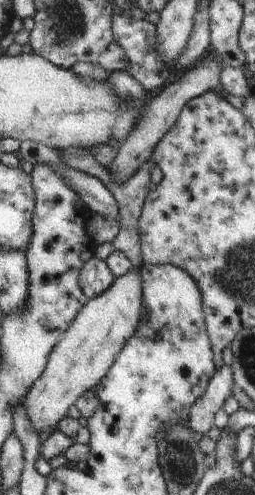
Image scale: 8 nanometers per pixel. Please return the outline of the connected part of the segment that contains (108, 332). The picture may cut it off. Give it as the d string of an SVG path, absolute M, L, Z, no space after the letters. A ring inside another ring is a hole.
M138 270L116 277L114 283L102 293L88 299L78 311L70 327L64 331L48 357L48 364L39 379L31 386L23 400L26 415L36 431L48 431L67 416L72 405L86 391L93 389L112 367L112 363L132 338L142 311L141 278Z

